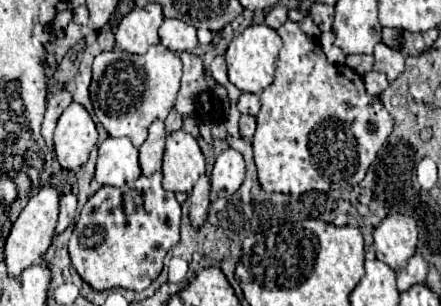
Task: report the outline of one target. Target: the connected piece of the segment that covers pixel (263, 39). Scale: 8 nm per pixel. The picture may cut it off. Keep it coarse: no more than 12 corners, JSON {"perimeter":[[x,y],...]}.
{"perimeter":[[252,25],[228,51],[228,77],[248,93],[272,81],[282,47],[268,25]]}

